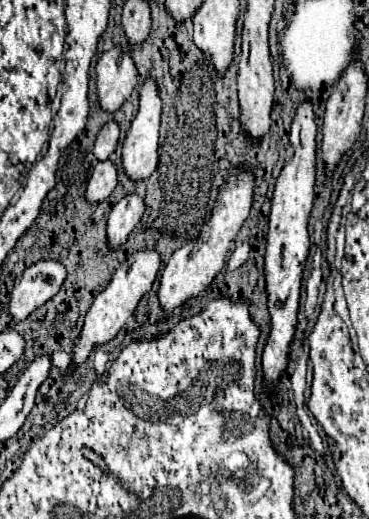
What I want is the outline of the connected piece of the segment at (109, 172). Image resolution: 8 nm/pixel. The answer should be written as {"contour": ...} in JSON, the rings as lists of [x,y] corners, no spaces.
{"contour":[[[111,159],[107,161],[97,161],[93,175],[87,185],[87,201],[89,203],[99,203],[107,199],[113,189],[117,187],[117,167]]]}

